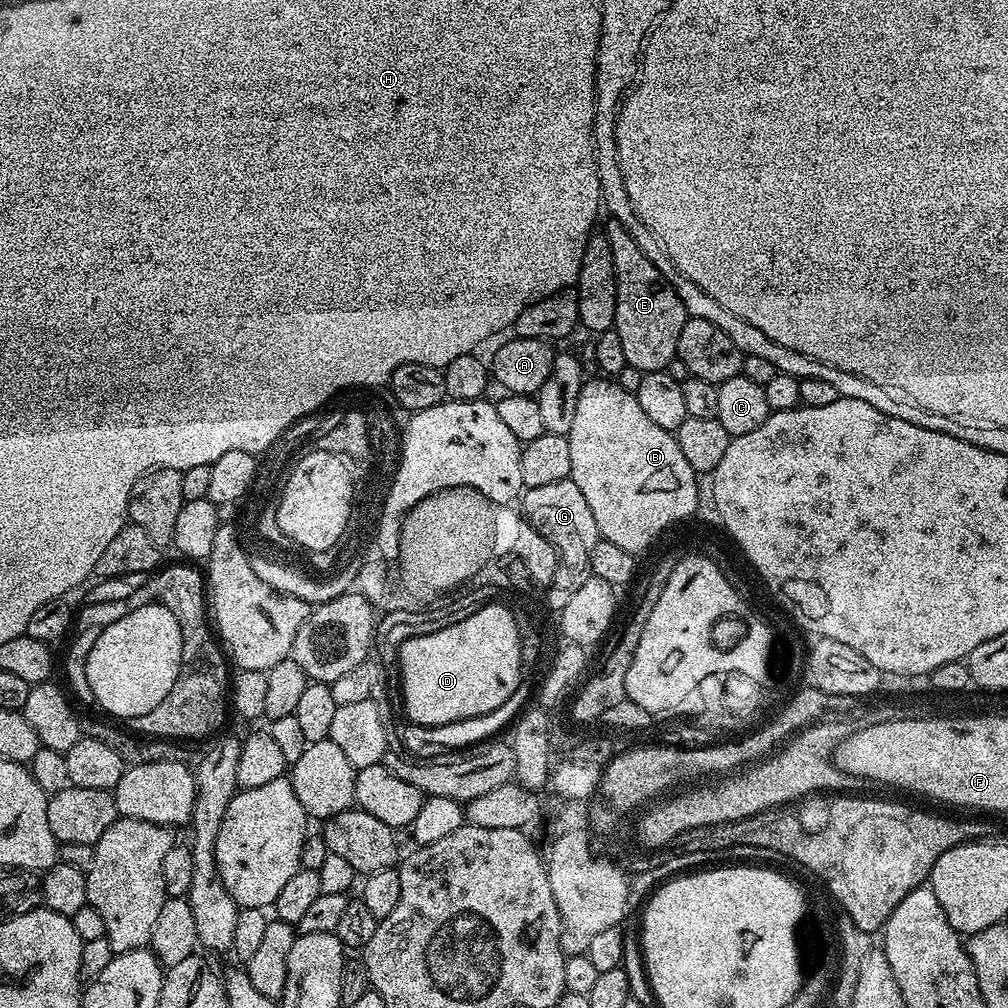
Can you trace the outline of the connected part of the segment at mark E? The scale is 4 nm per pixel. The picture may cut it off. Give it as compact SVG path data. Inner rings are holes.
M609 219L607 223L608 225L602 228L602 234L610 242L610 254L614 254L614 274L616 275L614 330L618 338L622 338L622 351L626 354L626 362L634 366L641 374L663 372L667 369L670 358L677 355L678 338L682 333L683 324L689 318L688 311L682 306L682 298L678 298L674 286L670 286L670 282L658 270L658 266L654 266L654 262L650 262L650 258L642 254L642 246L634 242L630 230L626 230L626 226L622 226L622 222L617 220Z

